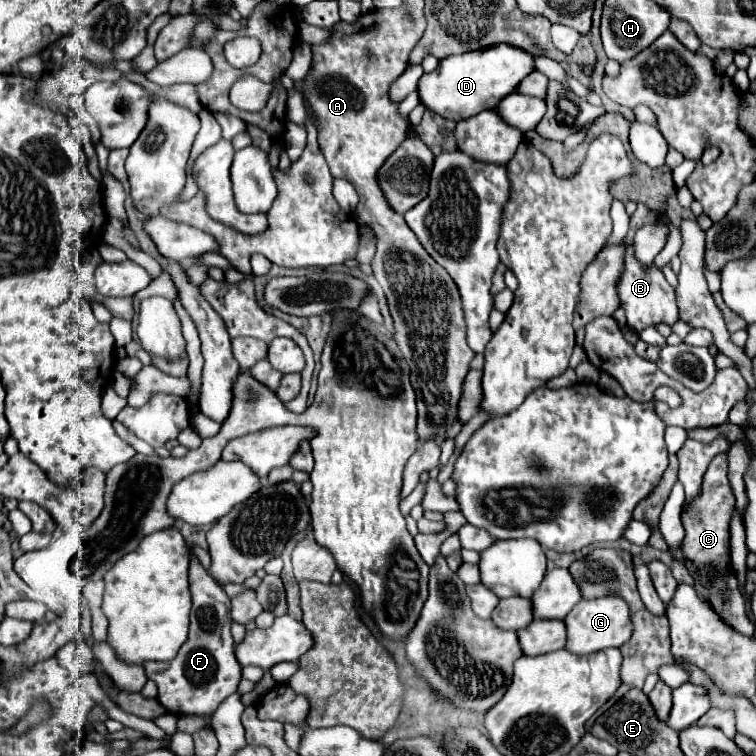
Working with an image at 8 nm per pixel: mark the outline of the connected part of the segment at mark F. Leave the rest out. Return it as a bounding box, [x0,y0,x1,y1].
[143,557,241,715]

